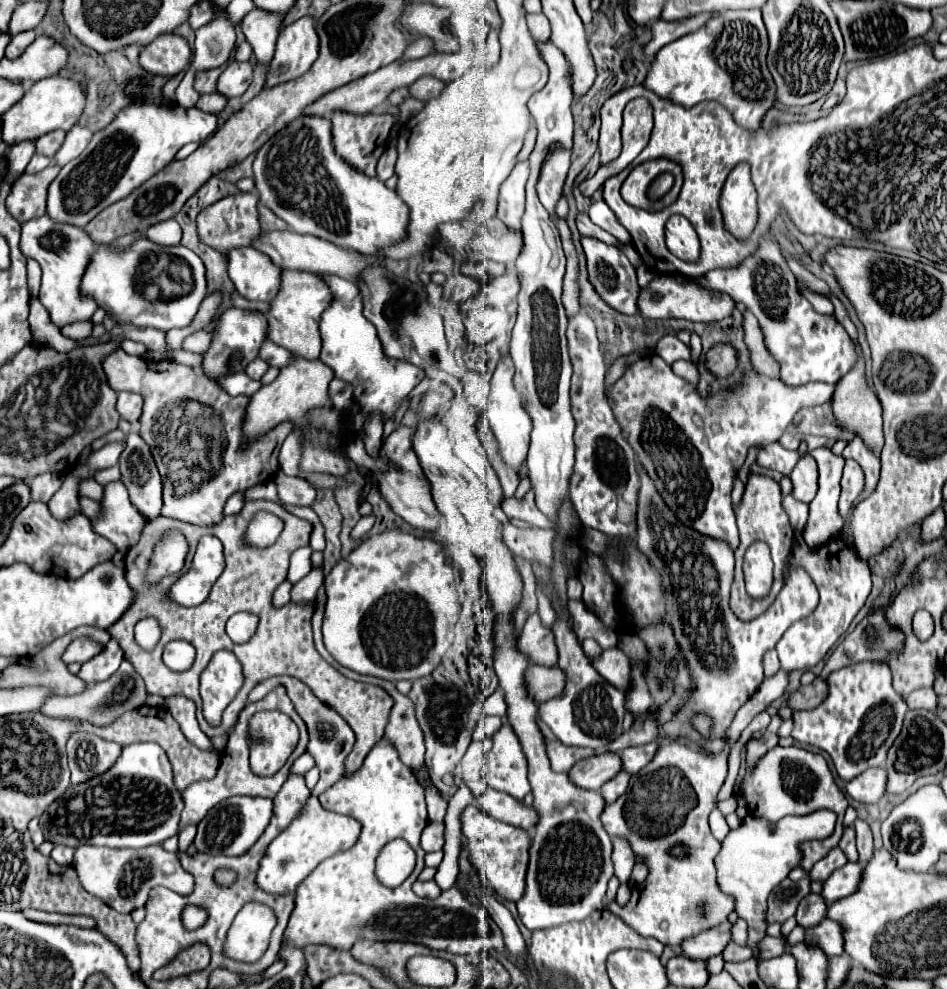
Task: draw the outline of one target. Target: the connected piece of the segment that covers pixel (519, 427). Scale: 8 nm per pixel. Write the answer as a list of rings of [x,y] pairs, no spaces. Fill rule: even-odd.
[[[508,354],[502,356],[502,360],[498,362],[498,366],[494,370],[486,412],[488,412],[488,420],[490,420],[490,426],[492,426],[494,438],[498,442],[502,460],[518,472],[520,466],[526,462],[532,418],[528,418],[528,410],[524,410],[524,398],[520,398],[520,392],[514,386],[514,366],[512,366],[512,358],[508,358]]]

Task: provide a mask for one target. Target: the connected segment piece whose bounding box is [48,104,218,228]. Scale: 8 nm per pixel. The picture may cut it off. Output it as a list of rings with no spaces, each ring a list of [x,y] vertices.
[[[134,104],[124,108],[114,122],[110,122],[104,130],[96,132],[90,140],[84,154],[80,154],[76,160],[66,164],[56,180],[48,188],[48,216],[56,222],[68,222],[74,226],[84,228],[88,220],[92,220],[98,212],[102,212],[106,206],[122,200],[128,196],[134,188],[144,184],[150,176],[160,172],[166,164],[170,164],[176,158],[176,152],[186,146],[186,142],[204,142],[208,140],[218,128],[218,118],[214,114],[206,114],[198,108],[164,108],[156,104]]]

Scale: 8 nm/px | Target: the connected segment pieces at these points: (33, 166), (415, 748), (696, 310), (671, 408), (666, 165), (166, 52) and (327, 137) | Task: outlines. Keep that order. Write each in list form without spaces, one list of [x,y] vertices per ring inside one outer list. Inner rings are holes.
[[[34,154],[32,160],[30,160],[30,164],[28,164],[28,168],[26,168],[26,172],[28,174],[34,174],[34,172],[44,170],[50,164],[52,164],[52,158],[44,158],[44,154]]]
[[[344,666],[342,670],[344,676],[352,678],[352,680],[360,680],[360,682],[368,682],[368,684],[374,684],[384,688],[392,698],[394,698],[394,708],[392,708],[392,714],[390,714],[390,722],[386,726],[386,732],[384,732],[384,738],[388,742],[392,742],[392,746],[396,746],[396,752],[398,752],[398,758],[402,760],[402,764],[406,764],[414,774],[420,776],[422,770],[426,770],[424,766],[424,734],[416,722],[416,710],[412,706],[412,700],[404,694],[400,694],[396,690],[396,684],[381,678],[374,678],[374,676],[362,676],[362,674],[356,674],[352,670],[348,670]]]
[[[656,274],[650,286],[640,290],[638,308],[644,318],[684,318],[692,322],[718,322],[732,316],[736,302],[726,294],[702,288],[694,280],[686,280],[674,274]]]
[[[646,354],[642,360],[632,364],[628,372],[608,390],[608,398],[614,400],[612,410],[622,430],[628,432],[628,442],[636,454],[636,460],[654,480],[664,502],[676,512],[682,524],[720,540],[726,540],[732,550],[738,546],[738,528],[732,510],[732,476],[734,468],[742,466],[748,448],[754,444],[770,444],[778,440],[800,408],[818,406],[832,400],[832,390],[836,386],[810,382],[804,386],[790,388],[780,380],[772,380],[760,372],[750,372],[744,382],[732,392],[720,392],[712,400],[702,398],[696,388],[692,388],[684,378],[676,376],[672,368],[658,356]]]
[[[664,158],[648,160],[648,162],[636,166],[630,172],[630,176],[624,180],[624,184],[622,184],[622,198],[624,198],[624,202],[628,202],[634,208],[648,210],[648,212],[658,212],[658,210],[664,210],[666,206],[676,202],[676,198],[680,194],[680,188],[682,188],[682,168],[680,168],[680,164],[664,160]],[[662,172],[672,172],[676,182],[674,182],[672,190],[664,198],[652,202],[652,200],[646,198],[646,188]]]
[[[164,34],[142,48],[140,66],[152,74],[174,76],[192,62],[192,48],[184,36]]]
[[[298,116],[258,150],[254,160],[254,182],[260,194],[260,204],[268,206],[298,234],[312,234],[340,248],[352,248],[362,254],[378,254],[380,248],[400,242],[406,236],[410,210],[400,196],[386,188],[376,176],[368,178],[364,172],[342,160],[336,150],[332,150],[330,130],[332,122],[326,116]]]

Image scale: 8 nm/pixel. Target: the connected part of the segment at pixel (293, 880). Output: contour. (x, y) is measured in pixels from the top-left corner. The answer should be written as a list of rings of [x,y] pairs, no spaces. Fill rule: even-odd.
[[[310,796],[308,804],[304,806],[302,816],[298,816],[286,830],[282,830],[272,844],[268,846],[260,870],[258,870],[258,886],[270,894],[292,894],[296,892],[296,886],[314,870],[316,864],[330,858],[336,852],[344,852],[356,844],[356,838],[360,836],[360,822],[354,818],[348,818],[344,814],[328,812],[320,806],[316,796]]]

